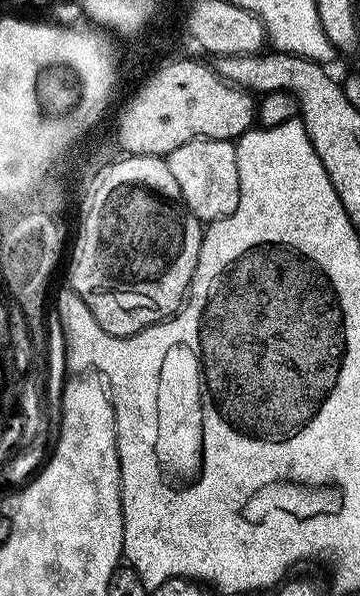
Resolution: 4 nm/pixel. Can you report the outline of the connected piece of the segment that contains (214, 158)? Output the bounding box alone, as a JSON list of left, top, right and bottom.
[166,140,241,225]

